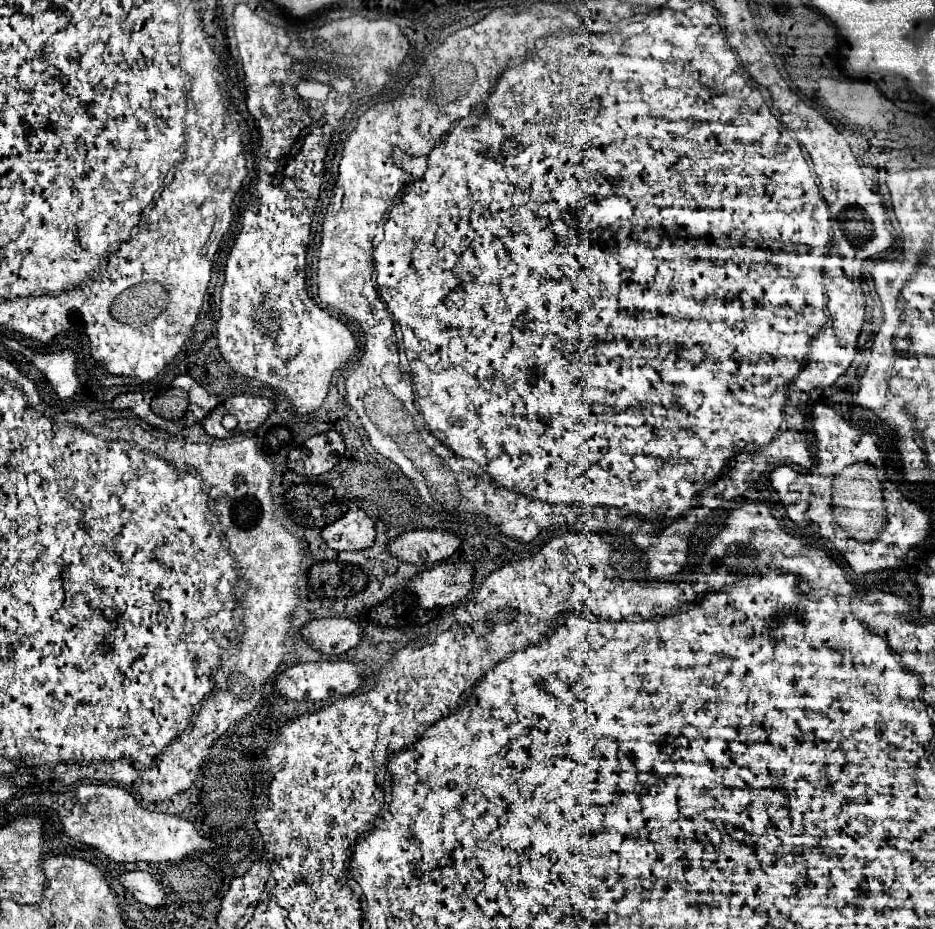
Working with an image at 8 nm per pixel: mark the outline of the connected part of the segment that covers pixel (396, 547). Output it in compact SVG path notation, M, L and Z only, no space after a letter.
M423 529L423 531L407 531L393 539L387 545L387 551L403 561L413 565L439 563L449 559L461 545L461 539L447 531Z

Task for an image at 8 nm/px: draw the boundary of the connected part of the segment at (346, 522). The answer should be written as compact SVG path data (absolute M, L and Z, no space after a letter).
M341 499L341 503L347 505L347 511L335 523L329 523L321 529L323 541L337 551L355 551L373 545L375 527L373 521L367 517L367 513L361 511L357 503L345 499Z

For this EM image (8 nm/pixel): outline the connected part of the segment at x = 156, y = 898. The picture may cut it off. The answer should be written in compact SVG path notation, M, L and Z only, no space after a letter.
M127 871L119 875L119 883L127 893L131 893L137 901L149 905L149 907L159 907L165 901L165 893L161 885L145 871Z

